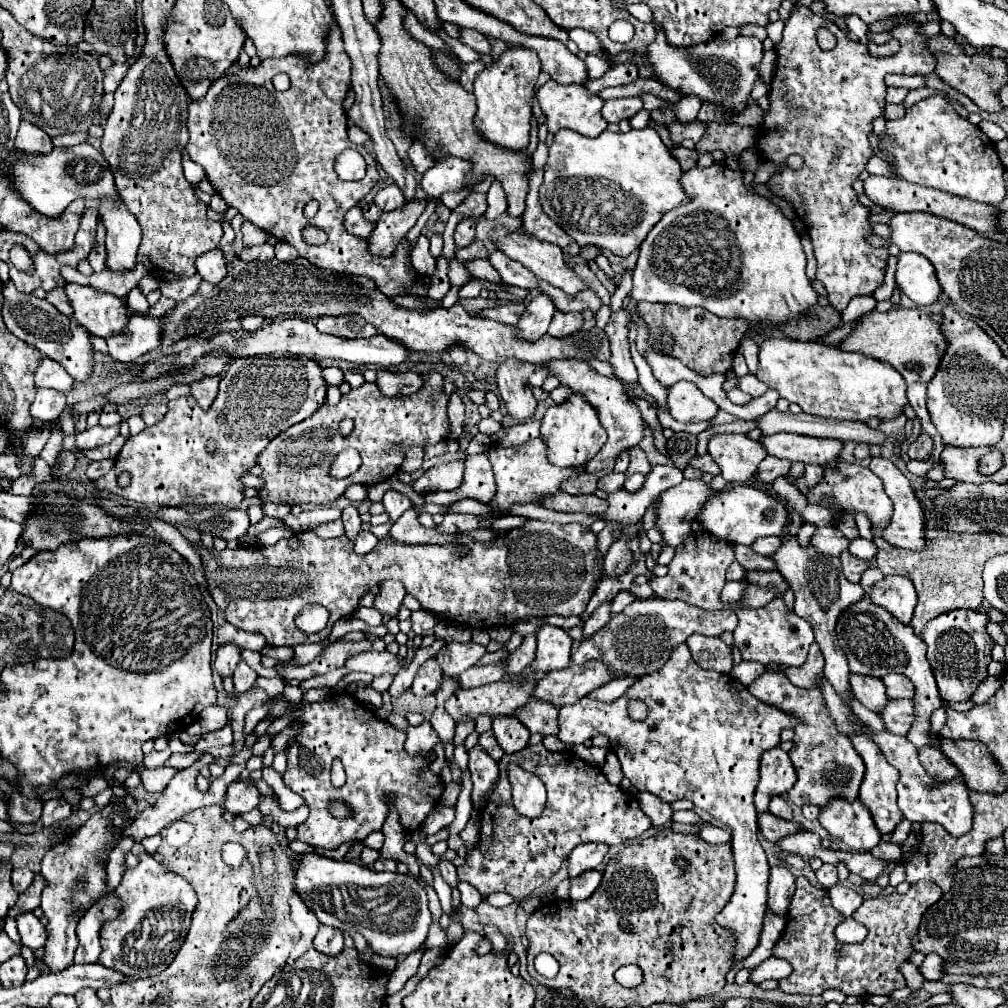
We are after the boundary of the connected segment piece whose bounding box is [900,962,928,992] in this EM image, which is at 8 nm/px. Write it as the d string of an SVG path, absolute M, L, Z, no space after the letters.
M904 962L904 964L900 966L900 970L902 970L902 974L904 974L906 982L908 982L908 988L910 988L912 992L920 990L920 988L922 988L922 984L924 984L924 982L928 982L912 962Z

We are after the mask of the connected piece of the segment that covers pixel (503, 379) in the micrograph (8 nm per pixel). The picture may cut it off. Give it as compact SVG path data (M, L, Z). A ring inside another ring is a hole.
M500 362L496 372L496 382L500 390L500 398L506 402L508 412L516 420L528 420L536 410L536 398L528 386L528 378L534 372L534 364L530 362Z

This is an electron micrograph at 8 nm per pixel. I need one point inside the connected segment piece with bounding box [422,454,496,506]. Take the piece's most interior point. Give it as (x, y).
(478, 483)

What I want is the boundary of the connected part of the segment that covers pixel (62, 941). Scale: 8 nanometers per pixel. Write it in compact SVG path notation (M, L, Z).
M132 796L116 798L104 806L102 812L92 814L90 820L82 824L72 838L68 838L68 842L54 844L42 858L40 874L46 880L46 888L42 890L40 908L48 920L44 964L52 974L58 974L72 964L76 952L76 924L84 914L84 906L88 908L106 890L106 860L98 858L100 850L104 850L104 846L112 846L112 842L120 838L120 834L124 834L124 830L134 822L134 816L136 802Z

